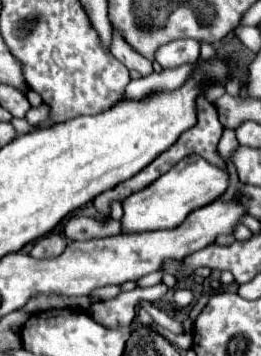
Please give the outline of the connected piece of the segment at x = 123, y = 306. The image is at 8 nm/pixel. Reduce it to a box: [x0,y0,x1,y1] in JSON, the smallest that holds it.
[92,282,169,327]

